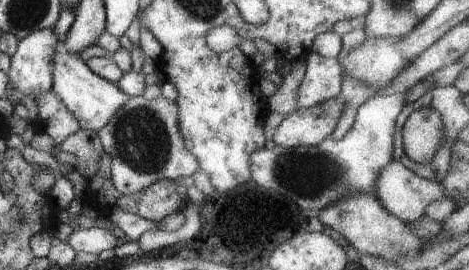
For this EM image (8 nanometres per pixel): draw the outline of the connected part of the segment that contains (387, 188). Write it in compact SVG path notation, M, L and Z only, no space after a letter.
M390 161L376 173L373 192L382 205L403 222L416 220L423 214L424 208L430 202L447 197L446 189L440 183L420 179L412 171L395 161Z

